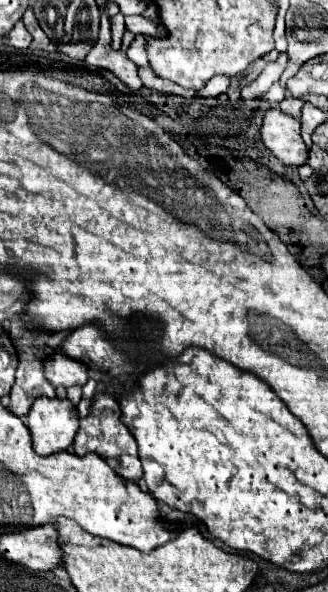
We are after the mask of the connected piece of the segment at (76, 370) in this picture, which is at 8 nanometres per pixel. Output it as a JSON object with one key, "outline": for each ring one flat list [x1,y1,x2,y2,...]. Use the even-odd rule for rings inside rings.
{"outline":[[54,352,52,356,44,356,42,366,44,366,44,376,52,386,66,386,66,388,74,384,84,386,88,380,86,364,68,358,66,354,60,352]]}

